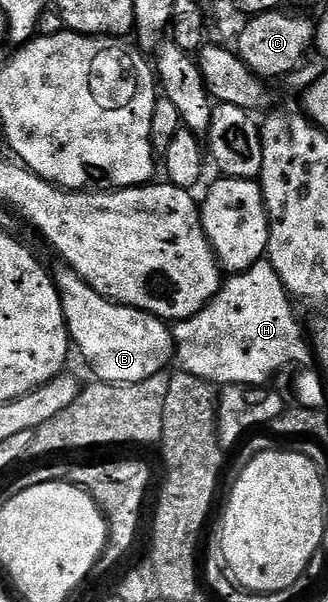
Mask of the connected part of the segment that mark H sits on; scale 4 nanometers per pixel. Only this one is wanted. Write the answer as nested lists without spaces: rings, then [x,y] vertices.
[[[263,258],[248,270],[233,273],[222,287],[196,315],[179,320],[173,325],[174,355],[179,369],[201,380],[209,380],[215,386],[227,384],[265,385],[283,368],[295,367],[290,360],[290,344],[307,344],[299,322],[292,310],[292,300],[280,282],[269,259]]]

